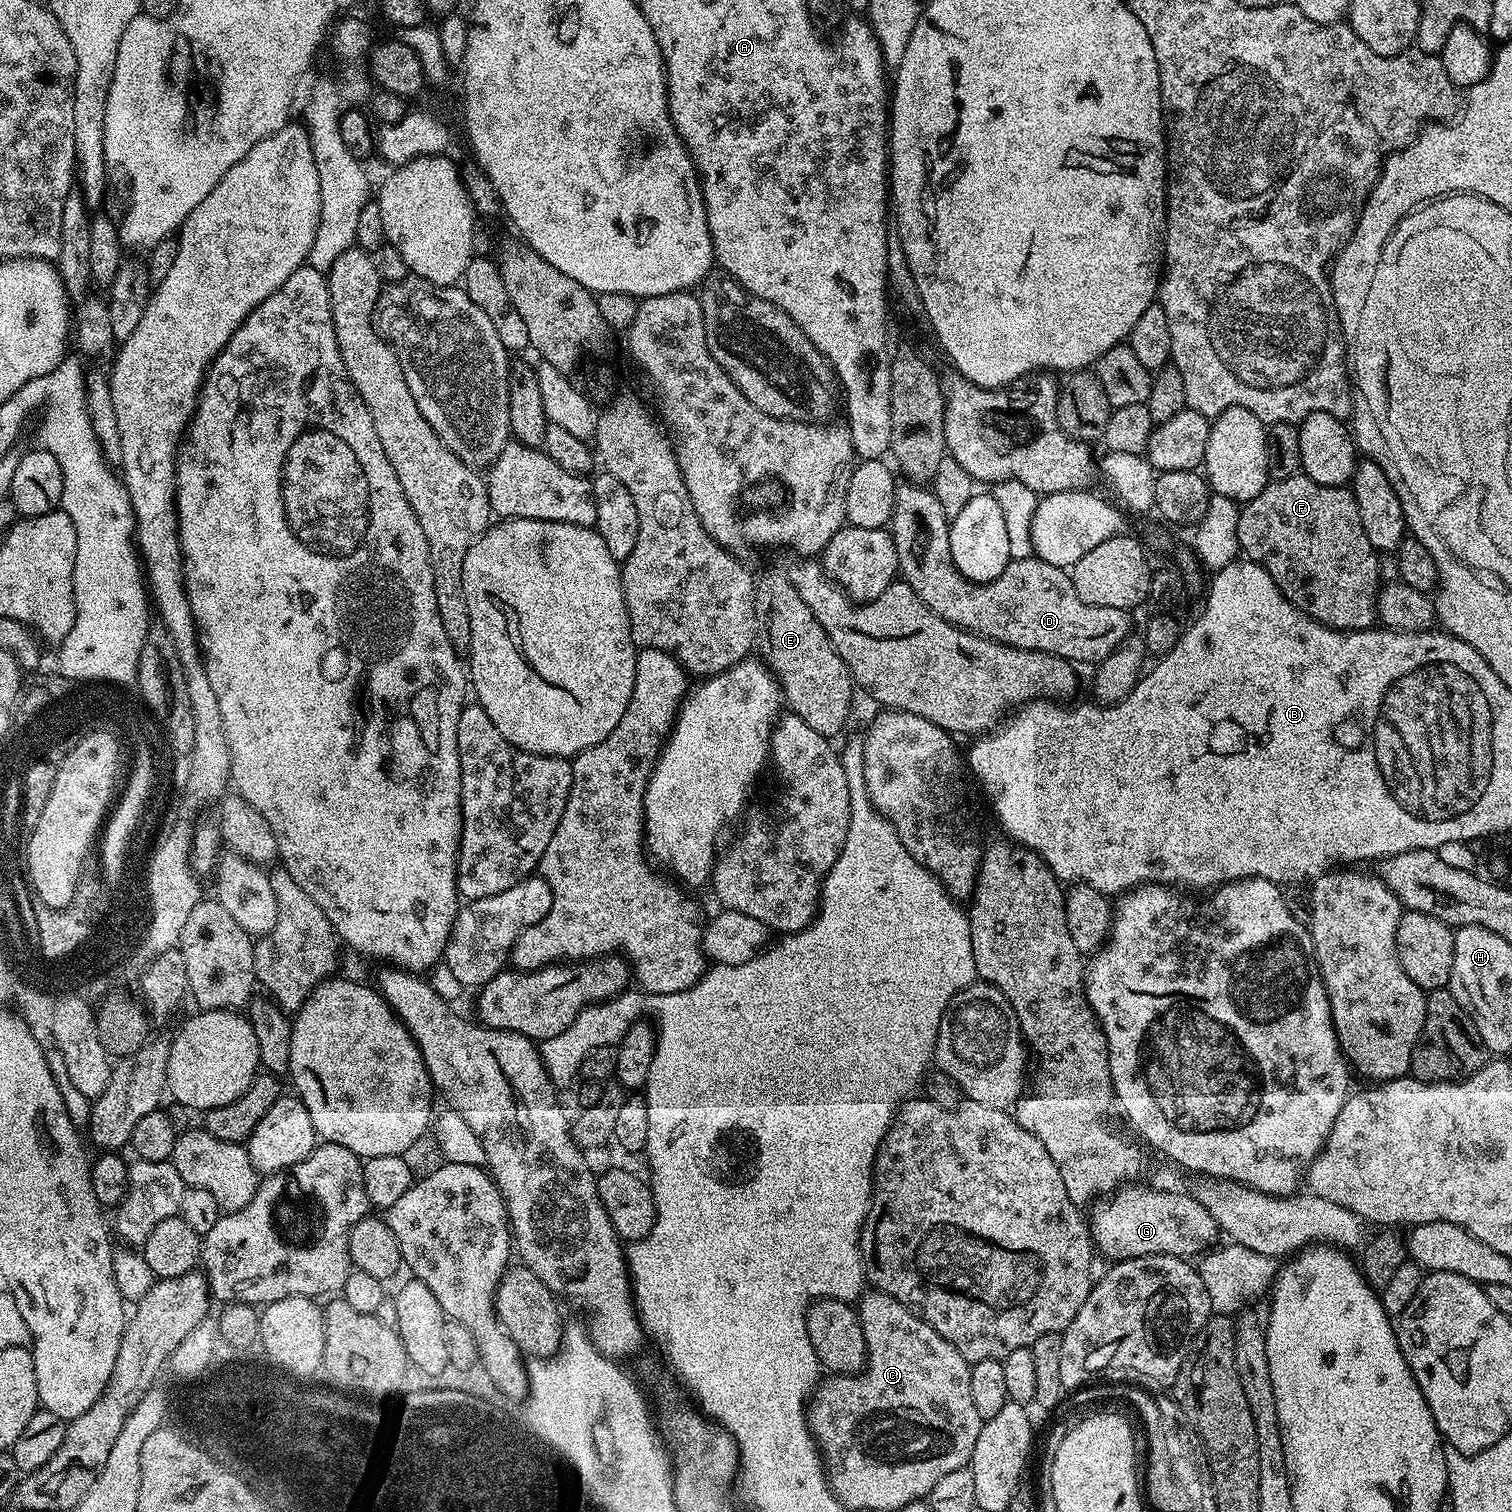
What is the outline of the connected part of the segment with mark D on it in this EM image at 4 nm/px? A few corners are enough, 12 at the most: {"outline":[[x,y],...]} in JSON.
{"outline":[[897,487],[899,575],[955,628],[1098,665],[1125,609],[1034,554],[976,584],[931,487]]}

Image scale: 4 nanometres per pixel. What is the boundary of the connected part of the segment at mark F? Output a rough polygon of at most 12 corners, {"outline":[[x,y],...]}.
{"outline":[[1303,474],[1241,507],[1241,553],[1312,620],[1377,623],[1351,487]]}

